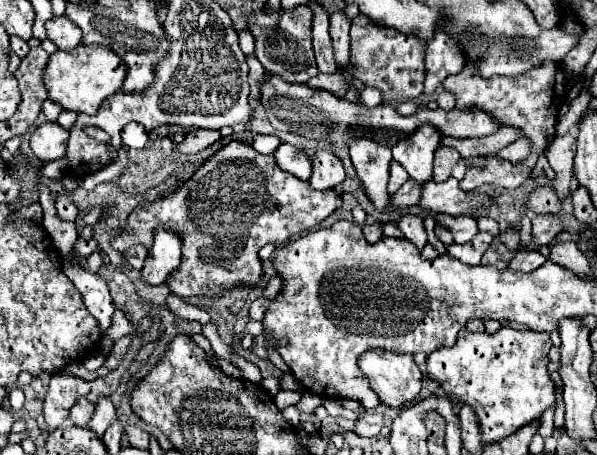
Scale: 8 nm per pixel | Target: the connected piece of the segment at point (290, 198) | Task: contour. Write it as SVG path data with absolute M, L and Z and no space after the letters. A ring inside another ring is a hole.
M229 141L179 189L153 203L139 203L111 245L119 253L133 245L143 245L149 251L157 227L173 231L185 245L181 265L167 277L171 291L181 299L223 297L237 287L253 289L261 283L263 271L257 253L263 245L285 245L289 237L319 225L341 203L343 199L335 189L315 191L307 181L277 167L273 155L267 155L263 169L257 169L257 157L241 155L241 141Z

